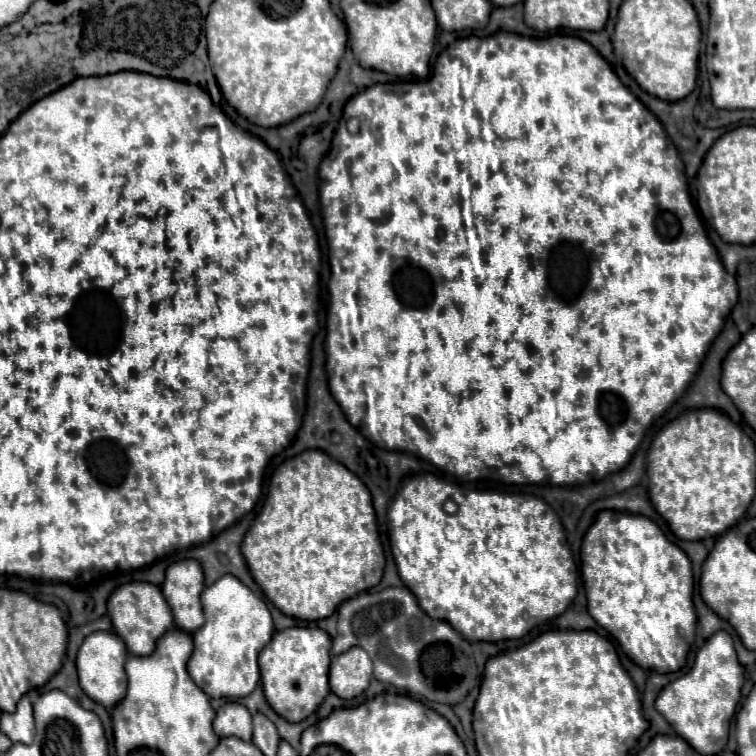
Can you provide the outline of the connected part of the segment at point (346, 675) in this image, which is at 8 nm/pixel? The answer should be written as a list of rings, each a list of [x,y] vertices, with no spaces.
[[[350,647],[346,653],[332,659],[330,689],[340,699],[360,695],[372,679],[372,661],[360,647]]]

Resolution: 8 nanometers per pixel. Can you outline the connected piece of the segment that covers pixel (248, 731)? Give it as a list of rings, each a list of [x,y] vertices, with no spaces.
[[[230,701],[216,711],[214,731],[220,737],[238,737],[242,741],[250,741],[250,737],[252,737],[252,715],[244,705]]]

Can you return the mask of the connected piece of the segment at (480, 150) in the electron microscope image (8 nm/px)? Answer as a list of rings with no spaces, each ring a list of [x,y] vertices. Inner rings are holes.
[[[498,31],[496,35],[490,35],[490,37],[470,35],[470,37],[458,39],[452,45],[448,45],[444,51],[446,53],[440,53],[440,57],[436,59],[436,67],[434,67],[432,77],[428,77],[424,81],[376,83],[376,85],[356,93],[354,97],[350,97],[350,101],[344,107],[344,115],[340,119],[340,125],[334,133],[332,147],[320,163],[320,207],[324,211],[324,227],[326,227],[326,237],[330,251],[332,251],[332,255],[328,257],[330,259],[330,279],[328,279],[326,287],[328,287],[330,303],[328,303],[325,340],[326,370],[330,393],[336,399],[336,403],[342,407],[342,411],[346,413],[348,421],[356,429],[360,429],[360,433],[364,433],[364,437],[368,437],[374,445],[380,445],[382,449],[398,449],[398,451],[414,453],[414,455],[434,463],[436,467],[448,471],[450,475],[456,475],[458,479],[466,479],[466,481],[480,479],[482,471],[486,471],[486,473],[494,473],[504,483],[518,483],[518,485],[524,485],[524,483],[582,485],[588,481],[600,481],[608,473],[614,473],[614,471],[620,471],[622,467],[626,467],[626,463],[630,461],[632,453],[636,451],[638,443],[642,441],[644,431],[652,423],[652,419],[662,415],[678,399],[678,395],[690,385],[690,381],[698,369],[698,363],[704,359],[704,355],[708,351],[708,345],[720,333],[724,319],[728,317],[728,313],[731,313],[738,301],[736,280],[732,275],[726,273],[726,269],[718,257],[716,247],[710,243],[710,239],[704,231],[700,215],[694,209],[694,203],[688,195],[682,159],[678,157],[676,147],[668,139],[662,123],[654,117],[654,113],[650,113],[642,103],[638,103],[638,99],[620,83],[620,79],[616,77],[612,67],[606,63],[606,59],[590,43],[586,43],[578,37],[568,37],[568,35],[552,35],[544,39],[536,39],[527,38],[518,35],[518,33],[510,33],[510,31]],[[354,117],[360,121],[360,131],[352,135],[346,129],[346,123],[348,123],[348,119],[354,119]],[[426,253],[432,255],[432,267],[424,265]]]

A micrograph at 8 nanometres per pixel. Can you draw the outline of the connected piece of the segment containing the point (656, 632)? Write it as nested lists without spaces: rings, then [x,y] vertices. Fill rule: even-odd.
[[[604,509],[598,511],[594,523],[582,539],[580,563],[588,597],[588,613],[594,621],[620,643],[622,651],[636,665],[658,673],[678,671],[686,663],[686,655],[696,633],[696,613],[692,605],[694,577],[688,555],[670,543],[652,519],[626,511]]]

